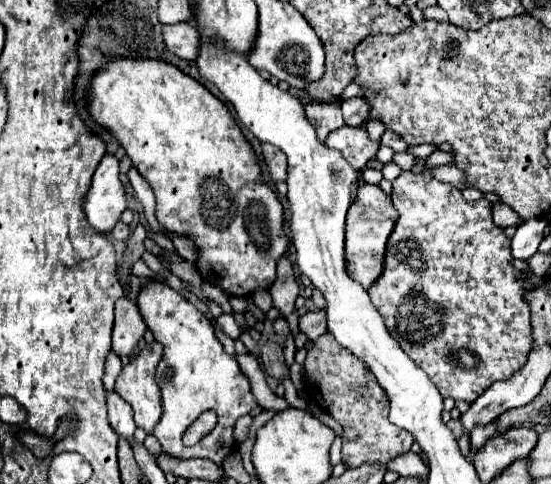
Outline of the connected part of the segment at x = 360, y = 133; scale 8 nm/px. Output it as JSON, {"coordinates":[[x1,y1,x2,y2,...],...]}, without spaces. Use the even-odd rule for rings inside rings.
{"coordinates":[[340,127,328,135,324,141,330,149,336,149,342,153,342,157,354,167,354,169,364,169,366,163,376,155,378,147,374,141,370,141,366,129,360,127]]}

